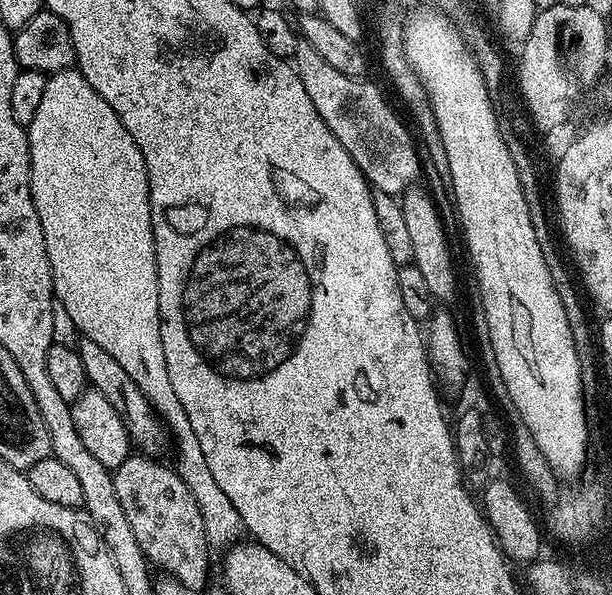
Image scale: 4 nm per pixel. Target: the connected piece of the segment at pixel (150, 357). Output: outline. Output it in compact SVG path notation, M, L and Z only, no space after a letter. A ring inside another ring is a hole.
M74 67L47 76L44 96L40 98L36 119L32 119L28 127L28 136L32 199L36 203L36 215L40 215L54 295L61 312L63 309L70 316L81 336L104 347L104 351L108 351L108 355L128 371L136 387L140 387L154 412L161 417L169 436L170 433L174 436L174 449L178 452L176 471L184 479L188 491L192 491L196 507L200 507L207 542L214 547L226 547L237 542L241 538L238 536L244 533L242 517L212 476L212 470L204 460L204 451L200 451L200 442L196 440L196 431L192 431L192 423L188 423L188 415L184 415L184 407L180 407L180 399L176 399L172 379L168 379L168 363L164 363L164 343L160 339L162 316L150 214L150 180L144 155L140 155L140 147L136 147L136 139L128 135L116 111L112 111L96 91L92 91L92 83L88 83L88 79L84 79L84 75Z

